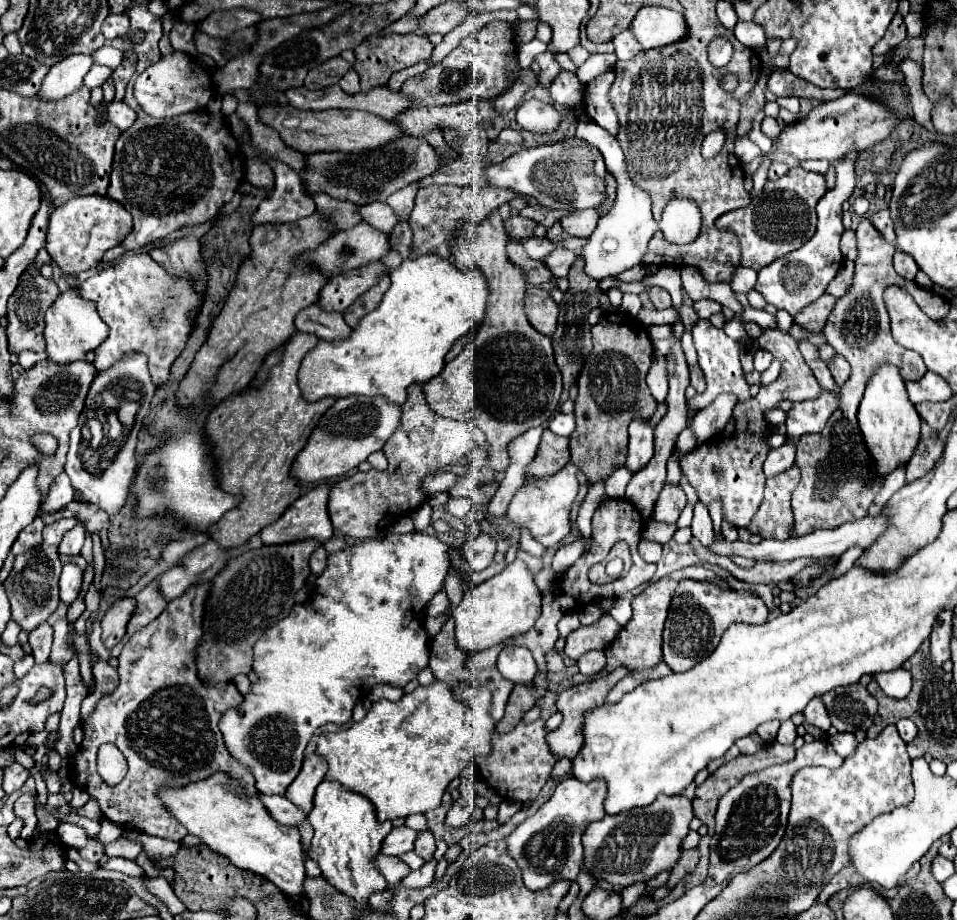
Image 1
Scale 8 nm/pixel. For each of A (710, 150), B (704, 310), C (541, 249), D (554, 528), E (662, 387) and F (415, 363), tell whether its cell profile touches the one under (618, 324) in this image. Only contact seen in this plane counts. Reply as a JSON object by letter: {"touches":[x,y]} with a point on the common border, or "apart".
{"A":"apart","B":"apart","C":"apart","D":{"touches":[579,466]},"E":{"touches":[647,384]},"F":"apart"}

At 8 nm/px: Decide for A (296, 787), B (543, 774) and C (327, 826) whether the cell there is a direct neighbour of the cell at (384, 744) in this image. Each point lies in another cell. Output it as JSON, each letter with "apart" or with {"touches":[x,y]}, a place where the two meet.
{"A":{"touches":[326,762]},"B":{"touches":[491,748]},"C":{"touches":[360,795]}}

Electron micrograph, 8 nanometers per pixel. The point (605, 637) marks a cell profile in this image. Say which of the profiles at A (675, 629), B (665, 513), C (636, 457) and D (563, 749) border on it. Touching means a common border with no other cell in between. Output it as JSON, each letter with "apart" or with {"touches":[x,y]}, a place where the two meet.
{"A":"apart","B":"apart","C":"apart","D":"apart"}

